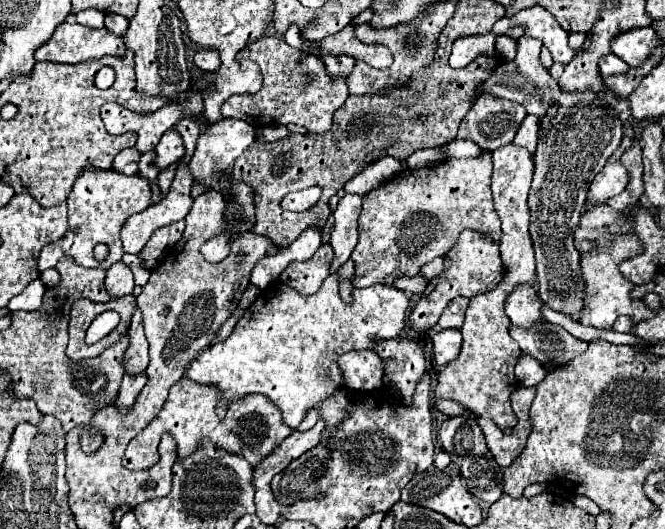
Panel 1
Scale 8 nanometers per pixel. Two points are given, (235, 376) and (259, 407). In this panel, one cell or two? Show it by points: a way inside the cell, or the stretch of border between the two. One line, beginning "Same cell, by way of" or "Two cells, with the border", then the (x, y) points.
Two cells, with the border (227, 411), (232, 402), (241, 400), (247, 395), (264, 395), (269, 401), (272, 401), (272, 404), (279, 408), (283, 422)

